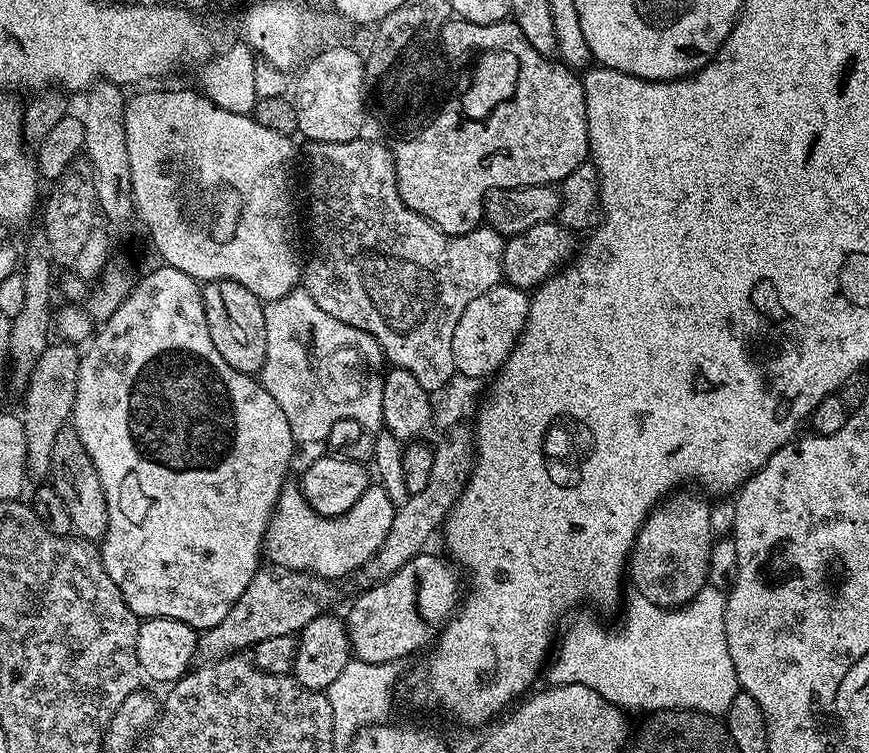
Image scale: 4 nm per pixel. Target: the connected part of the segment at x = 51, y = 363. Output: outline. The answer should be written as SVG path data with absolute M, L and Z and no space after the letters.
M49 343L42 358L38 358L38 366L34 366L28 379L28 387L22 392L26 466L29 477L36 482L43 481L50 473L50 454L54 450L54 438L58 436L58 430L62 430L71 421L74 398L78 390L78 366L81 353L75 343L57 343Z

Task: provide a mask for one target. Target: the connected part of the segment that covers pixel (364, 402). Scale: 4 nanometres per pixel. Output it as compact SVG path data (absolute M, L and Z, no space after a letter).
M297 286L293 292L282 298L267 301L264 306L264 317L266 318L266 362L260 367L258 379L270 394L270 398L274 398L274 402L278 402L278 406L282 406L282 414L286 414L286 422L290 422L290 434L297 445L316 444L319 440L320 443L327 441L330 426L334 426L334 422L342 422L342 418L356 420L361 426L369 430L376 430L376 427L379 429L383 425L382 382L386 371L386 361L384 351L380 349L373 336L358 330L354 326L346 326L346 322L338 322L338 318L326 314L326 310L322 310L322 306L318 306L318 302L314 302L314 298L310 298L310 294L303 286Z

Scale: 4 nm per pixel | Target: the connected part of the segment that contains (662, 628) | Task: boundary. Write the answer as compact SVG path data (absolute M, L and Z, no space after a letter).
M706 586L696 599L683 604L681 608L663 608L641 596L629 596L628 605L627 600L623 605L624 621L617 632L607 632L596 620L576 620L565 630L564 637L562 632L558 647L546 668L547 683L590 686L590 690L606 698L606 702L625 710L637 708L643 714L662 712L665 708L685 708L723 717L730 702L734 702L742 690L738 674L734 674L734 662L730 662L730 650L726 646L725 593Z

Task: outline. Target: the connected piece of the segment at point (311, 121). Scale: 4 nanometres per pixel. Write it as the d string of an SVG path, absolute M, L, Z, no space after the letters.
M340 44L337 48L325 47L315 53L299 69L300 77L295 77L294 103L297 110L297 133L305 136L305 141L350 142L361 139L366 124L366 105L364 103L363 74L365 57L354 49Z

